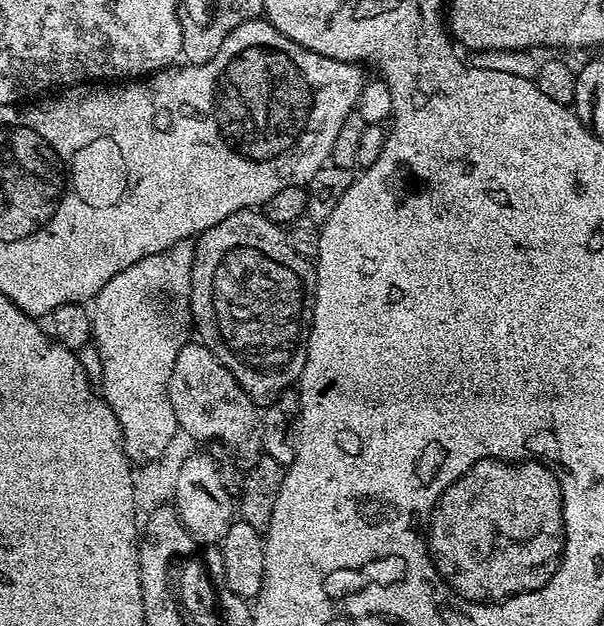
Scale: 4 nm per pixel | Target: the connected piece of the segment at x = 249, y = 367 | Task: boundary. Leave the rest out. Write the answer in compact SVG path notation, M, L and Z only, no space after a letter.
M248 209L238 211L225 221L217 221L213 229L205 229L202 235L194 240L195 260L191 266L191 281L189 290L191 290L191 319L195 322L195 331L198 342L207 347L233 373L233 377L245 389L245 393L256 407L262 409L275 403L283 396L283 392L292 390L298 384L301 377L301 369L305 369L305 357L307 356L307 338L311 332L311 311L315 308L315 268L304 256L298 255L289 245L287 232L284 228L277 226L273 221L269 221L263 216L262 210Z

